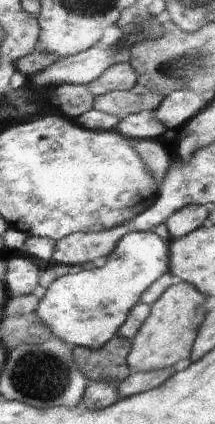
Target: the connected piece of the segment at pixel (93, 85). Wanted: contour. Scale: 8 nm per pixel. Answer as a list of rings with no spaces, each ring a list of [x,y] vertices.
[[[120,62],[112,65],[98,80],[91,81],[86,85],[95,96],[102,96],[114,90],[131,90],[139,81],[139,74],[128,62]]]

